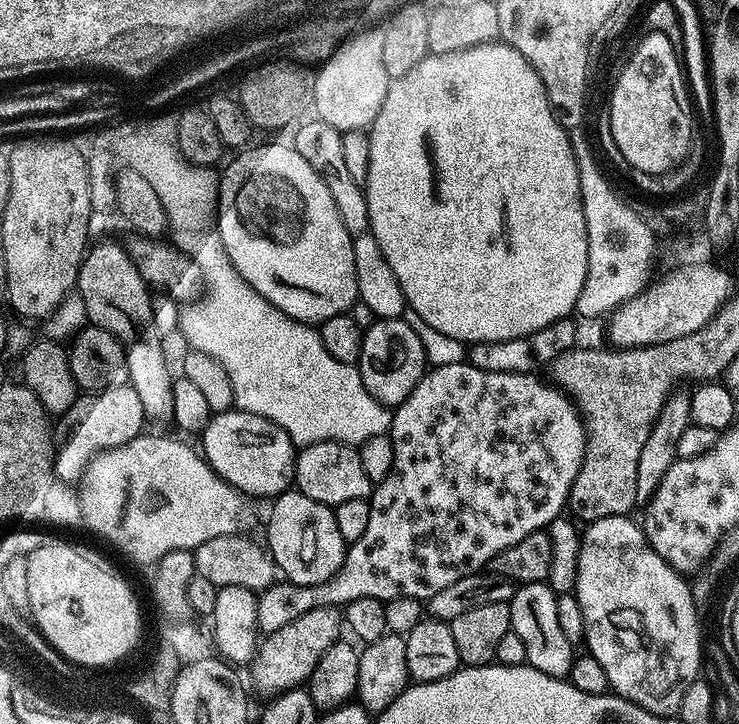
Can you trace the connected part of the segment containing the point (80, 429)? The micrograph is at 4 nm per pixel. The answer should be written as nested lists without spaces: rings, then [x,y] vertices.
[[[131,384],[107,388],[105,392],[84,394],[76,399],[68,412],[63,413],[64,441],[59,441],[54,452],[54,467],[61,481],[79,481],[96,456],[109,452],[111,448],[130,442],[145,431],[146,417],[142,401]]]

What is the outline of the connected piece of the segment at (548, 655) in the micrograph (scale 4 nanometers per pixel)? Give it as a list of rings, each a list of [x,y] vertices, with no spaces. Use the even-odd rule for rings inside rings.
[[[547,582],[538,584],[521,584],[517,587],[514,598],[510,602],[510,618],[512,631],[522,638],[526,646],[526,663],[530,668],[542,670],[547,676],[567,677],[574,659],[574,645],[562,634],[562,626],[558,622],[557,593]]]

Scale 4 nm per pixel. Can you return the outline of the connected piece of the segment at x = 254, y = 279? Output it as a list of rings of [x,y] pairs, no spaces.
[[[291,143],[268,144],[265,148],[241,151],[228,164],[218,180],[216,231],[238,274],[278,310],[309,326],[348,312],[358,299],[358,278],[354,274],[354,237],[342,226],[342,214],[326,190],[326,182],[298,154]]]

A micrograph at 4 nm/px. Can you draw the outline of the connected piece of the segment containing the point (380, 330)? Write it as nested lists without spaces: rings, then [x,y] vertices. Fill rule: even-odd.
[[[376,318],[372,325],[364,329],[362,354],[358,367],[366,390],[379,404],[399,406],[412,393],[414,386],[418,386],[418,382],[425,374],[426,361],[422,342],[418,342],[418,334],[410,330],[404,319]]]

